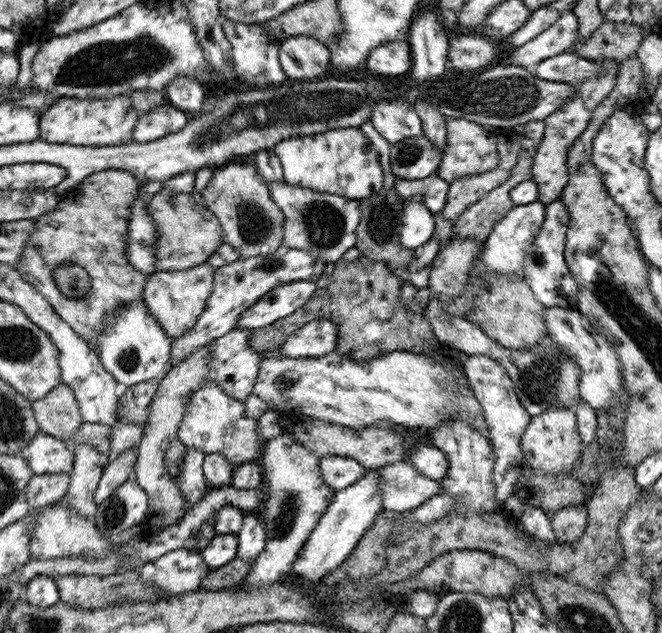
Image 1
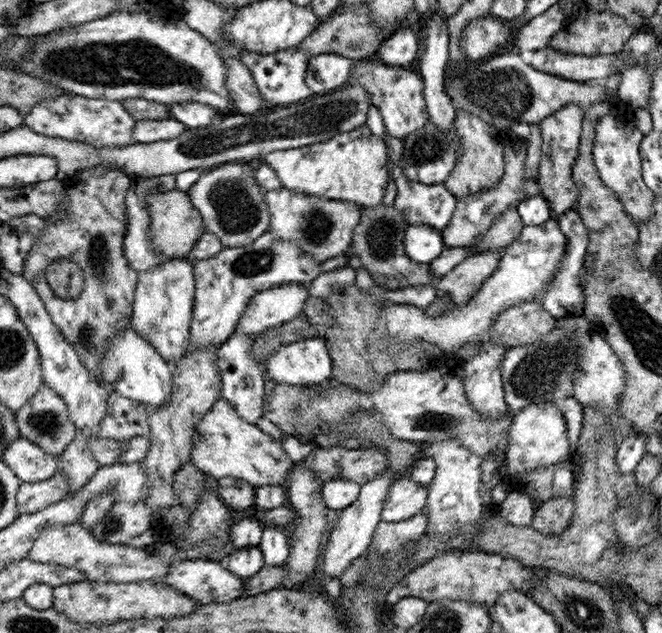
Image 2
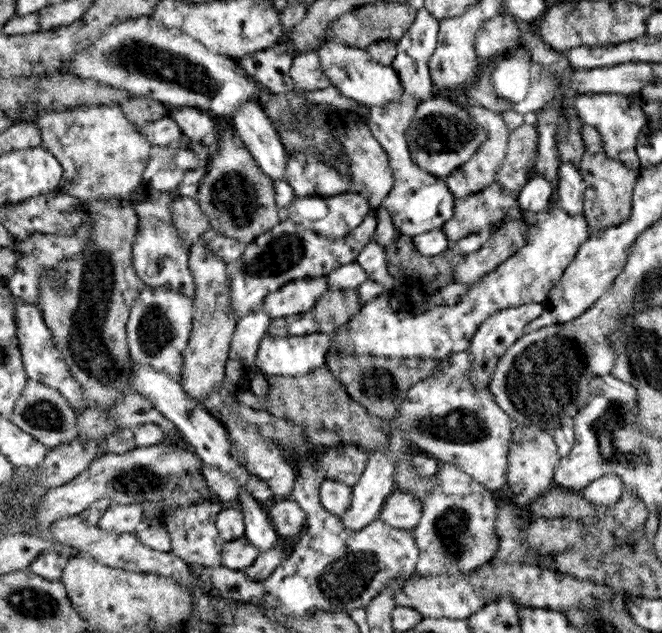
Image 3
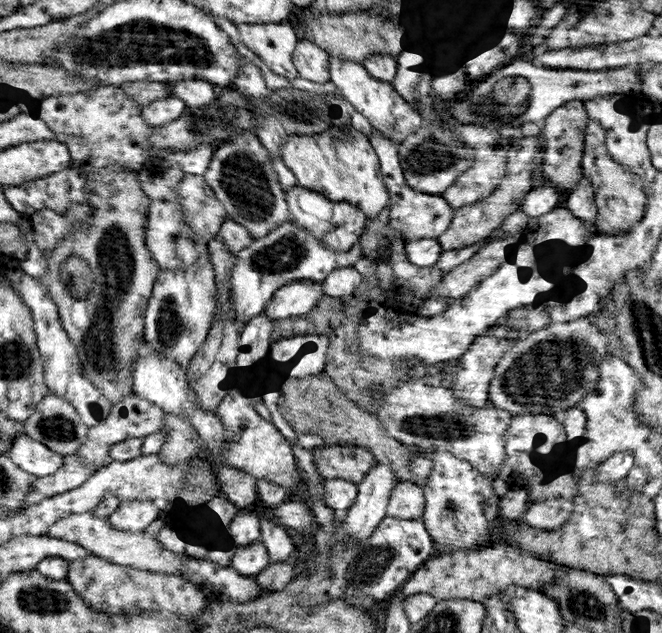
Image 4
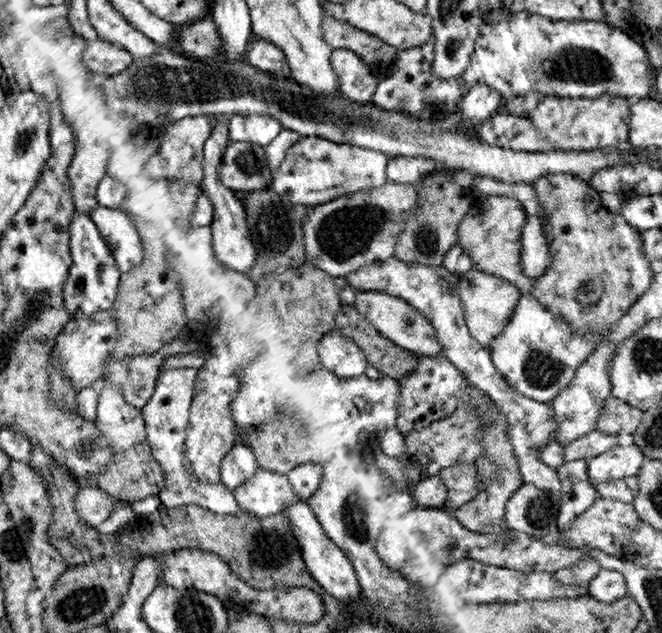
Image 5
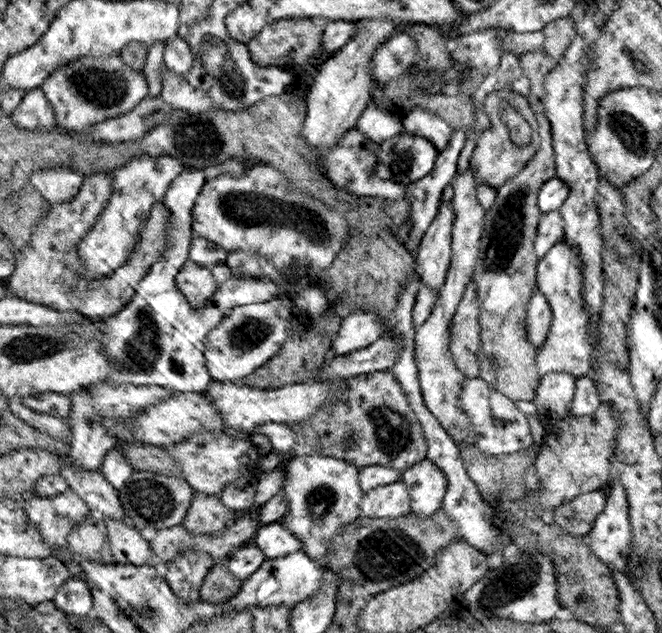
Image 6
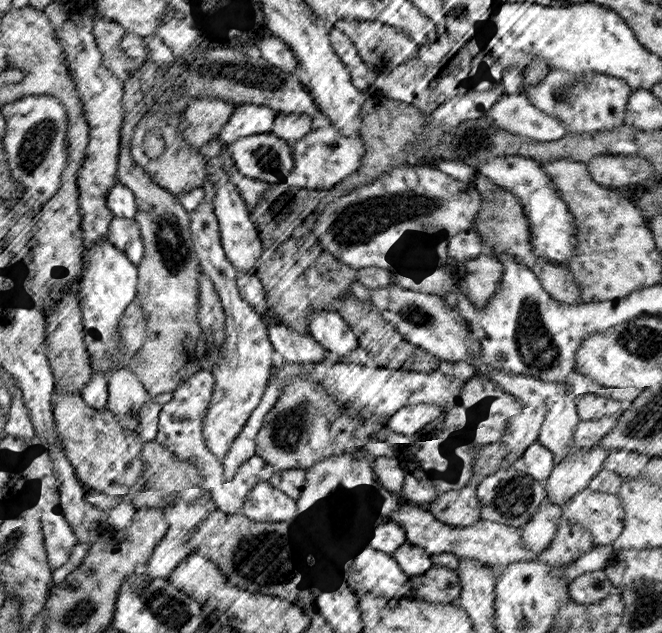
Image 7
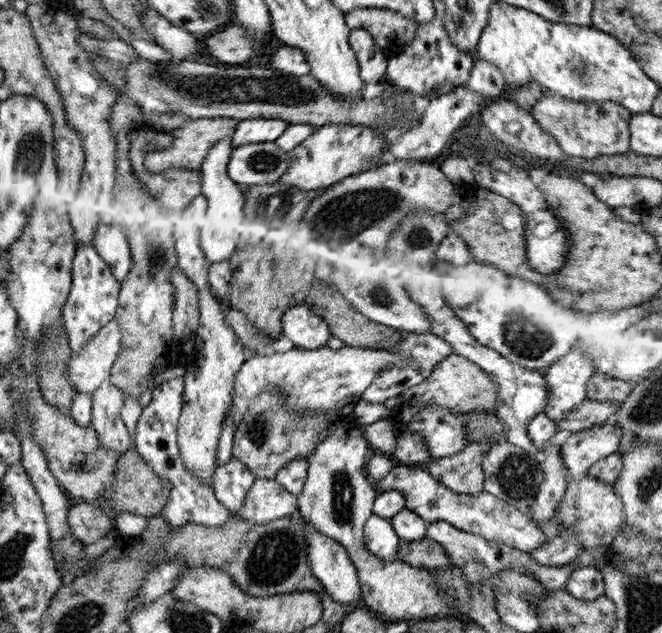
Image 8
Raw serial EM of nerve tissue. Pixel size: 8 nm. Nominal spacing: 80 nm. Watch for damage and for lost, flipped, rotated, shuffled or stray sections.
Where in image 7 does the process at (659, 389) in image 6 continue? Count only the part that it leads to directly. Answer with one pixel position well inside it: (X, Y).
(19, 425)

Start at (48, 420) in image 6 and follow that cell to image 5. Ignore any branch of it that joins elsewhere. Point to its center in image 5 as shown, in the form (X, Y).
(588, 447)

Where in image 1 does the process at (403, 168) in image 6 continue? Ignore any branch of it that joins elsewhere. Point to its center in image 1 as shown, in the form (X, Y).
(416, 158)

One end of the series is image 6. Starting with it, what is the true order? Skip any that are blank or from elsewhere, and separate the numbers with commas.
6, 7, 8, 5, 1, 2, 4, 3

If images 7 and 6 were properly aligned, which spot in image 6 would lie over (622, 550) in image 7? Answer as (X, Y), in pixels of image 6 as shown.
(39, 556)

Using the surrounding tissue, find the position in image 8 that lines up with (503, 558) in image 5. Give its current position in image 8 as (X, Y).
(481, 525)

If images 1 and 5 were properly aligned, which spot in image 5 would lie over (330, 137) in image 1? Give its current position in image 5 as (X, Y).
(331, 147)

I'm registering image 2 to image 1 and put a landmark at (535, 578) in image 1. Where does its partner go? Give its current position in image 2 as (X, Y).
(522, 569)

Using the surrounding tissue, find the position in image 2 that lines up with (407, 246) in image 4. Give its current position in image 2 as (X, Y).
(405, 241)

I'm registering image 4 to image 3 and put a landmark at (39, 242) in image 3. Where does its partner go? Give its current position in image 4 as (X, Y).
(51, 225)

